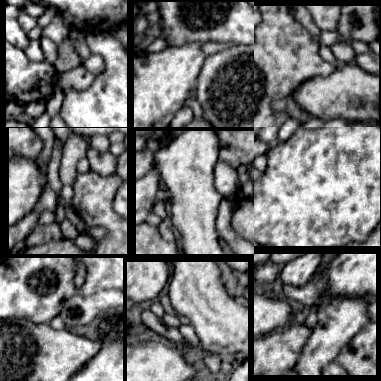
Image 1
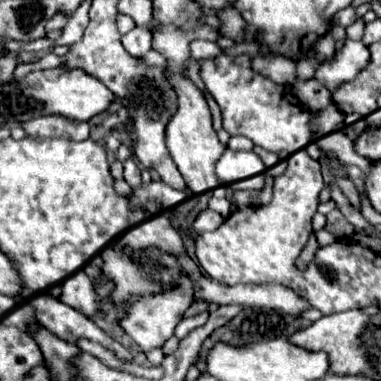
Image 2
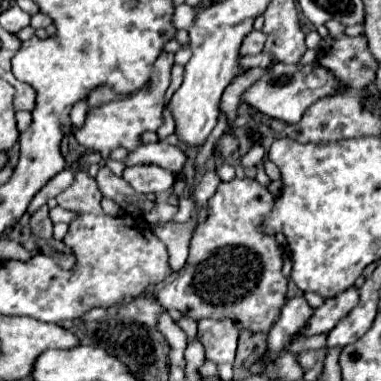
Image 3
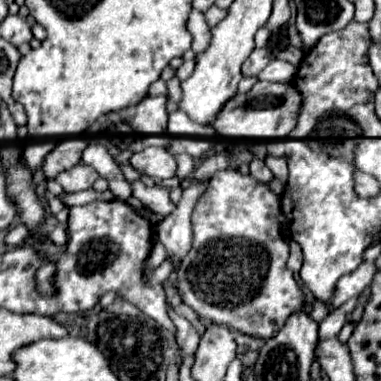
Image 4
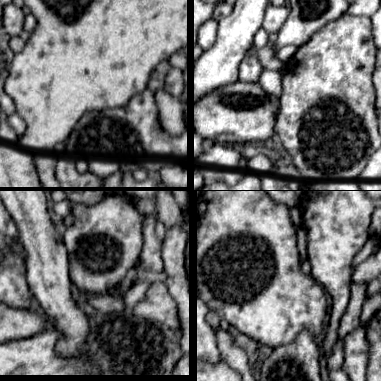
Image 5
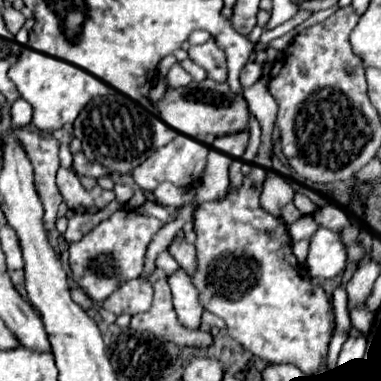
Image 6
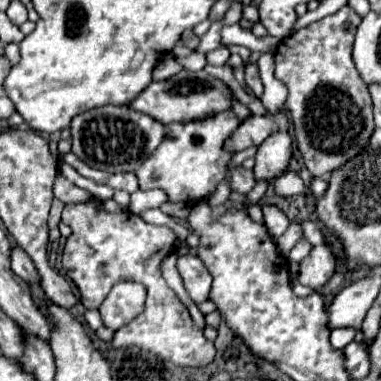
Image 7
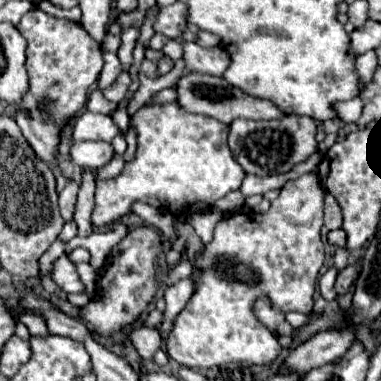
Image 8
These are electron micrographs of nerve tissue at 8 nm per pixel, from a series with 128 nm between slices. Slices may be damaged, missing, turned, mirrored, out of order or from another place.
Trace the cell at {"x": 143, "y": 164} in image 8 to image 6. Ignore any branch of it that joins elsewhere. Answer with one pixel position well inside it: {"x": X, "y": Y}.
{"x": 184, "y": 158}

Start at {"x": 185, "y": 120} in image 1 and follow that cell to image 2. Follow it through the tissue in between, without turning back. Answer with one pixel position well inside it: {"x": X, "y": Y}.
{"x": 216, "y": 119}

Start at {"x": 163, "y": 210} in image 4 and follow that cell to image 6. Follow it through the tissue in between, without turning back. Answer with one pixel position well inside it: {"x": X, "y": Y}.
{"x": 185, "y": 254}

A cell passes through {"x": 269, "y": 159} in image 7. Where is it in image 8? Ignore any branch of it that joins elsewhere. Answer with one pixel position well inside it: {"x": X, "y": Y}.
{"x": 95, "y": 155}

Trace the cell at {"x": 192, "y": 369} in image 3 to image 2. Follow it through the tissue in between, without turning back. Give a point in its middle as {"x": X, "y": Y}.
{"x": 185, "y": 326}

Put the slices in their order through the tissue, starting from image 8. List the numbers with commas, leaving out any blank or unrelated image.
8, 7, 6, 5, 4, 3, 2, 1

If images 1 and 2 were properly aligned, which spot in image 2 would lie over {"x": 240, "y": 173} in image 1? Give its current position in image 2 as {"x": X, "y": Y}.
{"x": 152, "y": 175}

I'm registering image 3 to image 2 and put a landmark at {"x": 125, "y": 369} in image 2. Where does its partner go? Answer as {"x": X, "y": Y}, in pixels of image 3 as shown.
{"x": 252, "y": 374}

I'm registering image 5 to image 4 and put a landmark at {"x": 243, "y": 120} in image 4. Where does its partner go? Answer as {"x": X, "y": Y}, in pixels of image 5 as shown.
{"x": 243, "y": 115}

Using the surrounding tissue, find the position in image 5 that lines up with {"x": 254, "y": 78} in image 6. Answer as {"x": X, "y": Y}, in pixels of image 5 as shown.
{"x": 259, "y": 80}

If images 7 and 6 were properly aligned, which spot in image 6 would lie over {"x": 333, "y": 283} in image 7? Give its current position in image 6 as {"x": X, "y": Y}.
{"x": 339, "y": 273}

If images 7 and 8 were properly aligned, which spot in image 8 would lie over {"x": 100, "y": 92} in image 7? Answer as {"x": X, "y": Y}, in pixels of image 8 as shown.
{"x": 280, "y": 92}

